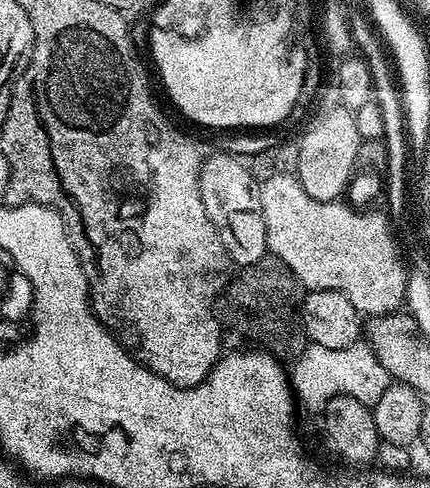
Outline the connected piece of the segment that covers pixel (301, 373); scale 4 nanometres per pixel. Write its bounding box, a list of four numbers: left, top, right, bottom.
[288,340,392,411]

